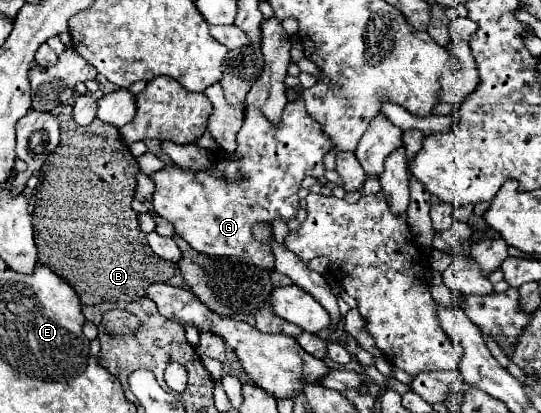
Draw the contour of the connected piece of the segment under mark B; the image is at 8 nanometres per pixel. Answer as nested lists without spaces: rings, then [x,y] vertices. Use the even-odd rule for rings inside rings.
[[[58,106],[52,114],[60,120],[60,146],[46,158],[40,168],[40,184],[32,196],[32,224],[36,232],[38,262],[64,278],[80,296],[84,306],[100,302],[138,302],[146,296],[146,288],[154,282],[168,282],[176,264],[164,262],[152,254],[146,234],[138,226],[138,214],[130,208],[136,190],[136,158],[122,142],[118,130],[98,118],[88,126],[76,126],[72,106]]]

